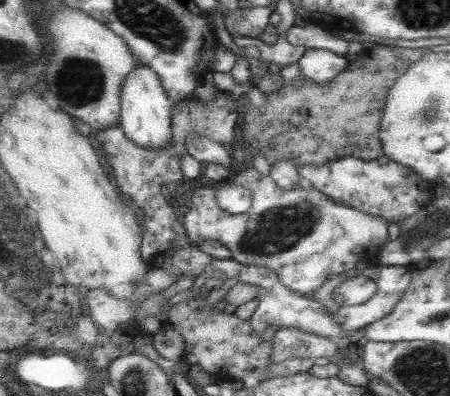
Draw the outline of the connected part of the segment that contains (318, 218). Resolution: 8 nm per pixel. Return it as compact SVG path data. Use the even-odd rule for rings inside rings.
M253 167L240 169L231 181L249 191L251 201L244 211L231 213L223 209L215 200L214 187L194 189L188 211L180 215L188 241L193 247L202 239L218 241L230 250L230 259L276 272L276 278L294 293L314 293L330 275L356 267L354 263L362 253L386 241L387 225L382 218L337 205L314 188L305 191L298 185L282 191L269 174L262 175Z

